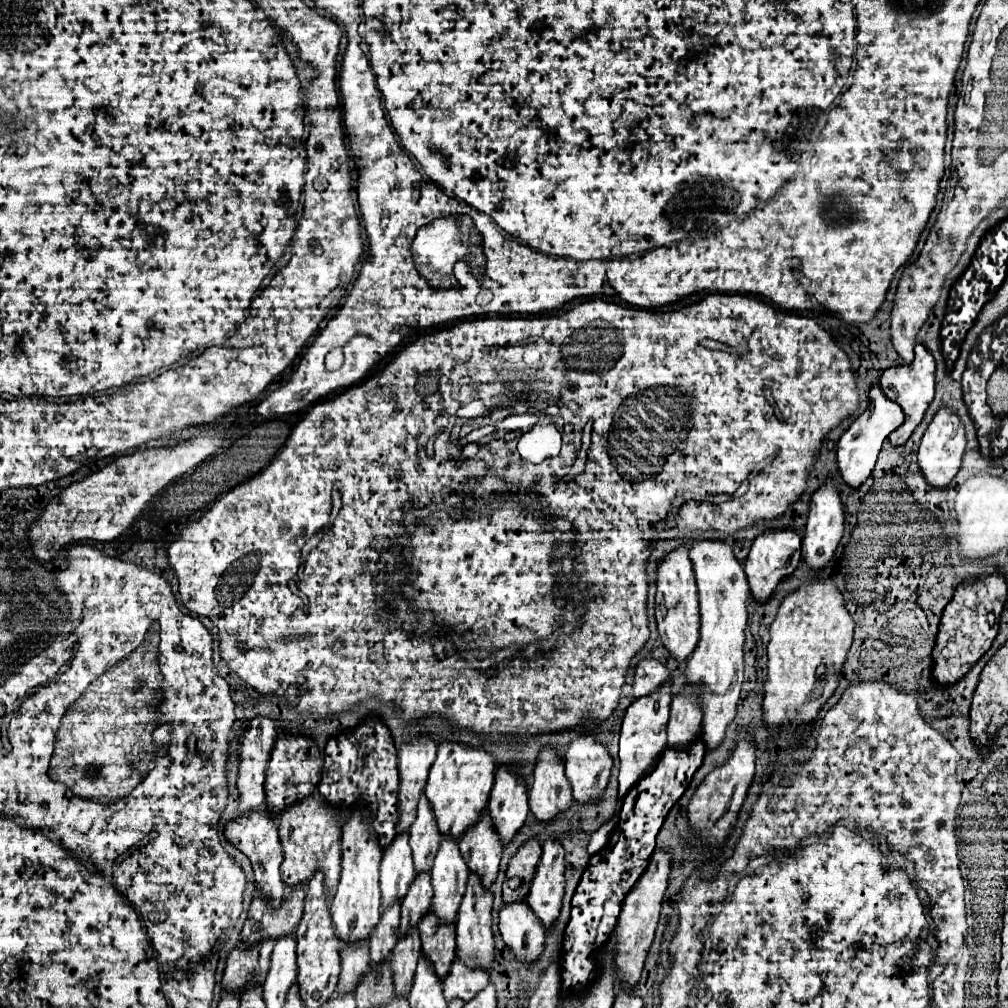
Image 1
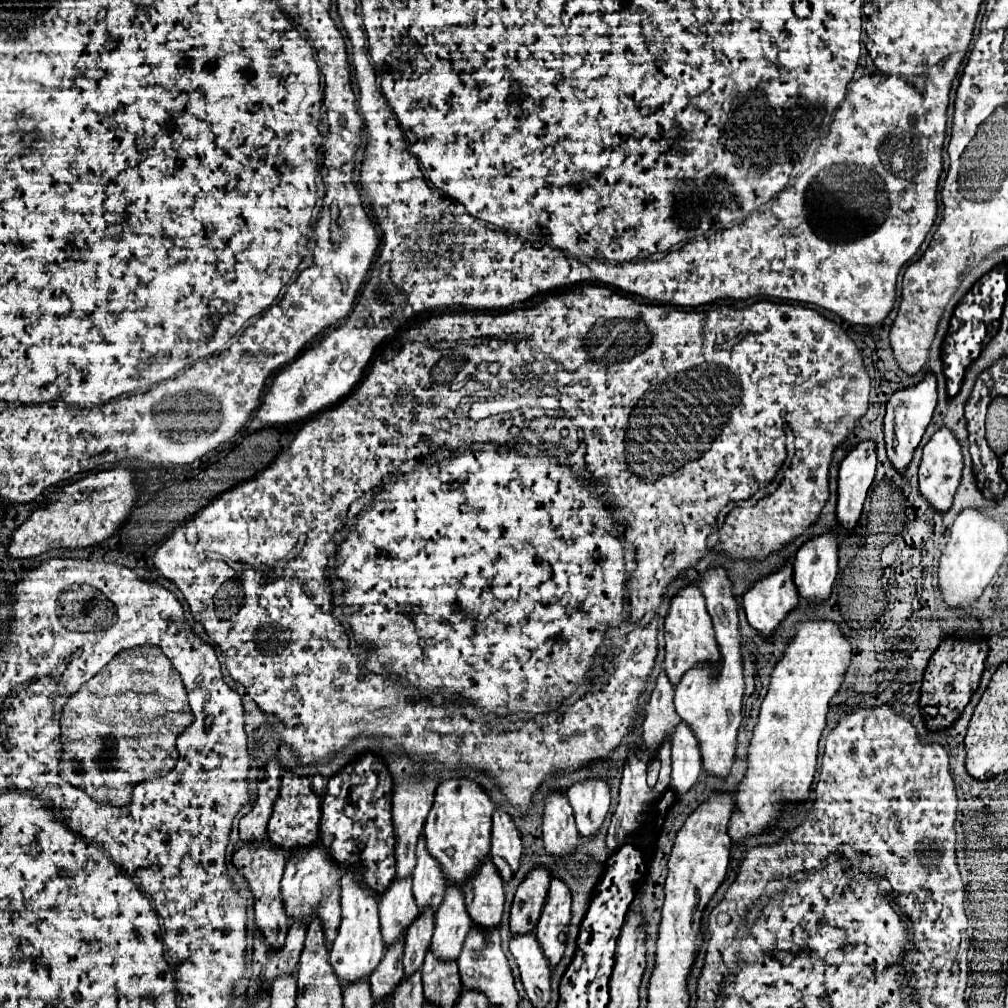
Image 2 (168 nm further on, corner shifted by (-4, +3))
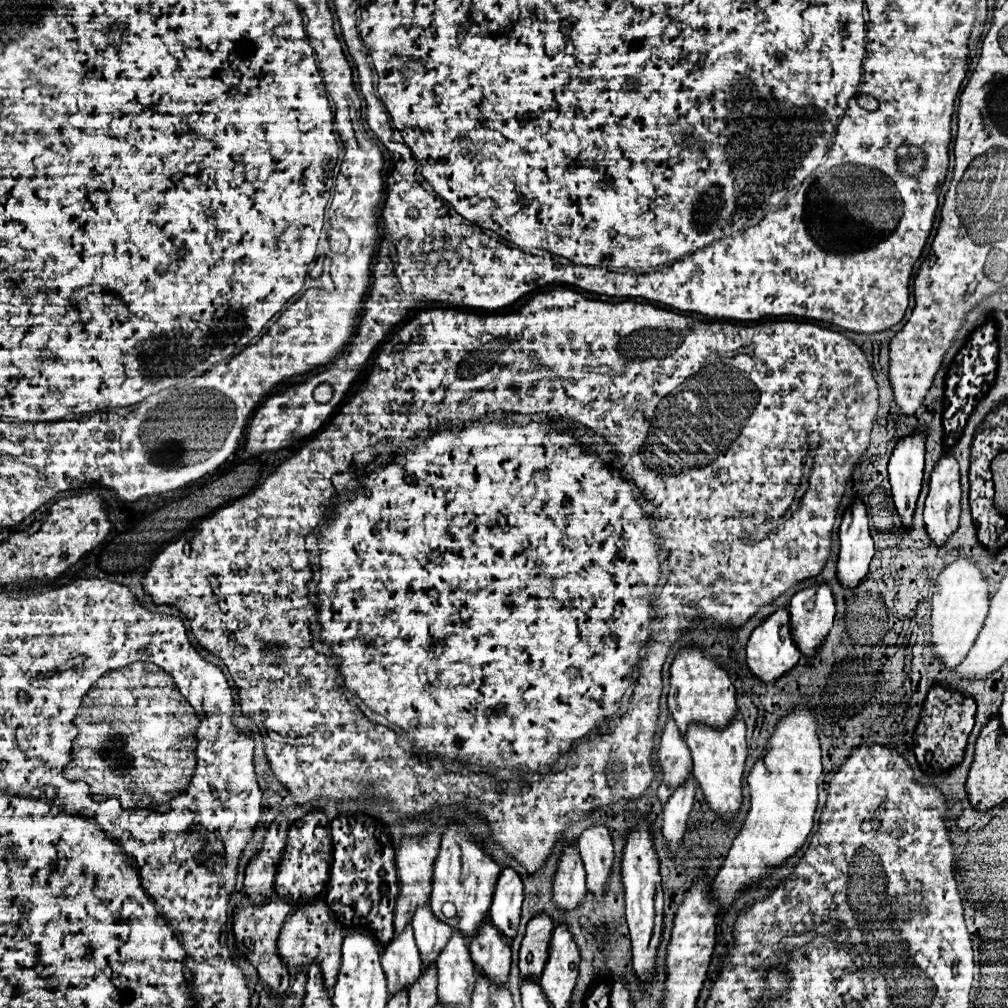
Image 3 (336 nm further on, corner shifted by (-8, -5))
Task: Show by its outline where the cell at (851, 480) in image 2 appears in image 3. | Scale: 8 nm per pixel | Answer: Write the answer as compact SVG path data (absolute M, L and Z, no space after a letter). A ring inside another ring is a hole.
M854 497L844 511L838 535L838 579L844 587L856 587L866 577L868 565L874 557L874 541L868 529L868 513L860 497Z

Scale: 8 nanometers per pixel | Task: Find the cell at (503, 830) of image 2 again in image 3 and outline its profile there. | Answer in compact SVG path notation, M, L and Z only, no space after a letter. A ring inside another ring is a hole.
M502 867L494 891L490 919L492 923L496 923L496 927L500 927L500 931L504 931L504 935L508 935L508 941L516 935L520 923L522 891L524 891L524 883L520 875L510 867Z

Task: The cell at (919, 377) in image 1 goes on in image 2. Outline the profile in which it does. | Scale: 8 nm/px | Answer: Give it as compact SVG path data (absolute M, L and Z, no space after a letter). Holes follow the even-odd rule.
M926 373L922 383L910 389L900 389L890 397L886 407L886 417L884 417L884 439L886 439L888 459L898 473L906 473L912 455L932 419L934 407L936 407L936 379L932 373Z

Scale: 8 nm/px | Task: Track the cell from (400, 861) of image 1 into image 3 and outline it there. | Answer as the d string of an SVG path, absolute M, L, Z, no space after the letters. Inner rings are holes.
M408 923L400 933L396 933L382 951L382 967L388 979L388 991L396 993L416 981L422 971L420 951L414 941L412 925Z

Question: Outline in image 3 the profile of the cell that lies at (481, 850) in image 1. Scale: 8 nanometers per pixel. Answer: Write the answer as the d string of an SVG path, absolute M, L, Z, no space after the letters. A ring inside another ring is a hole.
M490 919L482 921L474 937L470 939L470 955L480 971L488 971L488 975L492 975L492 979L496 979L498 983L508 981L512 963L510 947L506 943L506 937Z

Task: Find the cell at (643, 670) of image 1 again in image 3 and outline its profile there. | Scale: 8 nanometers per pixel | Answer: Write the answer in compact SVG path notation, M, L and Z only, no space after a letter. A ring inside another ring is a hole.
M668 717L660 737L658 767L662 773L658 797L662 803L666 803L676 785L680 785L692 773L692 753L672 717Z

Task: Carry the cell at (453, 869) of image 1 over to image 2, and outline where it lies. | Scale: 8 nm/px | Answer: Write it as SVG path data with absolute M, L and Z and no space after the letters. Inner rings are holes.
M454 883L446 885L444 901L436 913L436 927L432 937L432 953L438 959L456 959L460 947L464 945L464 935L468 935L472 921L468 917L462 889Z

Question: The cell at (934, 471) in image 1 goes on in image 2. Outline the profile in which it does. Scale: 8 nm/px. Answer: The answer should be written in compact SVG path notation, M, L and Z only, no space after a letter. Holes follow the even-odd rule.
M942 427L940 431L934 433L934 437L924 447L924 457L922 457L922 463L920 463L920 493L930 503L930 507L934 511L946 513L952 507L954 493L960 485L960 473L962 473L960 443L956 441L956 437L952 435L950 429Z

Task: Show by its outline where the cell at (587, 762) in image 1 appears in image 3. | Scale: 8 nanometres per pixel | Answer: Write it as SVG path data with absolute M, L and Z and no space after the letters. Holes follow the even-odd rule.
M598 823L586 829L578 839L578 851L584 861L588 891L600 897L600 891L604 891L604 883L608 881L608 871L612 869L614 859L608 827L604 823Z

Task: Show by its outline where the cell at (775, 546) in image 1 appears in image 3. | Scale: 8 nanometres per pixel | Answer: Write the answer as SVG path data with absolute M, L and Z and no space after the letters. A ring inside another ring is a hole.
M786 607L774 611L772 615L768 615L750 635L748 647L746 647L748 655L748 667L752 671L752 675L764 679L764 683L772 683L772 679L776 679L776 675L784 675L784 671L792 669L792 665L798 663L800 659L800 651L796 647L796 641L792 637L792 627L790 627L790 613Z

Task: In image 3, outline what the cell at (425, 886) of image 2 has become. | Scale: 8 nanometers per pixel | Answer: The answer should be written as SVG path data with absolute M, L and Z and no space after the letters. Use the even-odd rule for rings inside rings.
M424 903L416 909L412 919L412 929L416 937L416 945L420 947L422 965L436 961L436 955L444 949L448 935L452 935L452 927L440 919L430 909L430 903Z

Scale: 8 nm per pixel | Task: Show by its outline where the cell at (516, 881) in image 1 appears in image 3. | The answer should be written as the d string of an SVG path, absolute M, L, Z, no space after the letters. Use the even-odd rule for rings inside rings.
M538 913L532 917L526 925L526 935L520 945L520 975L532 975L532 979L540 977L540 971L544 969L546 955L548 955L548 941L552 935L554 923L548 913Z

